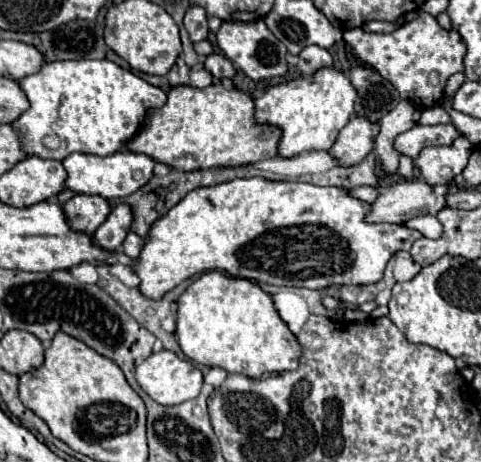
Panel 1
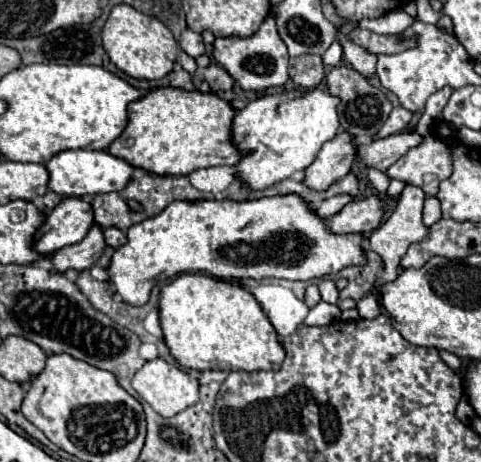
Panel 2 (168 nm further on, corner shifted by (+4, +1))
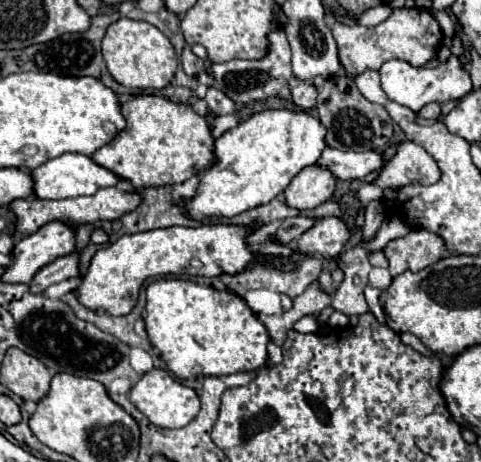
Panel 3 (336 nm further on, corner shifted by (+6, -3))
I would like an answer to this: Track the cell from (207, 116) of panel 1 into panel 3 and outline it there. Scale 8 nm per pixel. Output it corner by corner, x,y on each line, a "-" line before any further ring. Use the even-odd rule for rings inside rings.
155,94
135,96
133,100
129,100
121,106
121,114
127,120
127,128
123,132
119,132
111,144
99,148
91,156
91,160
97,162
99,166
107,168
109,172
113,172
117,178
131,182
135,188
143,190
143,188
153,188
153,186
181,184
187,178
191,178
193,174
199,174
201,170
209,168
215,162
213,136
211,136
209,124
189,104
183,106
183,104
171,102
171,100
167,100
163,96
155,96

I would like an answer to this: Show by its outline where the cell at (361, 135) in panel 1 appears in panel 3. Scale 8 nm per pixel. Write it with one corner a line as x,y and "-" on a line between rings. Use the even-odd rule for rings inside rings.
305,168
285,188
285,204
297,210
313,210
333,196
335,180
323,168

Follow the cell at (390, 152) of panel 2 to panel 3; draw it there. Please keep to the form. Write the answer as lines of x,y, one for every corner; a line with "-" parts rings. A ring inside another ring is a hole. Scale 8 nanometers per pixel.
325,148
321,158
317,160
319,168
329,170
339,180
361,180
369,172
379,170
383,166
383,156
369,152
341,152
335,148

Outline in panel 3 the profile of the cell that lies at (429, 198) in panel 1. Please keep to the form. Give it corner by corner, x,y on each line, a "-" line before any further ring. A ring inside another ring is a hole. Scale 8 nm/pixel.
321,218
315,226
311,226
293,248
305,256
321,254
323,258
337,256
349,240
349,228
339,218

